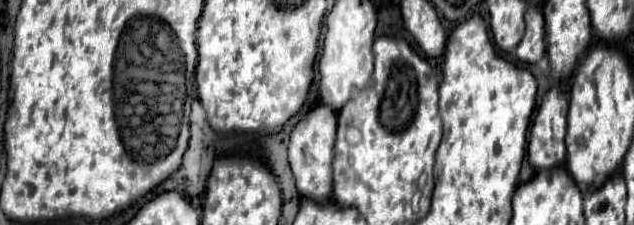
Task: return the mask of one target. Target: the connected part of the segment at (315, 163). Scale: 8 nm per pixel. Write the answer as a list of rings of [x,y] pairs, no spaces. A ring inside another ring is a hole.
[[[314,108],[304,122],[298,122],[292,130],[288,144],[288,160],[296,178],[296,188],[300,196],[310,198],[314,202],[328,202],[332,194],[332,156],[334,156],[334,140],[336,140],[336,114],[328,112],[328,108]]]

